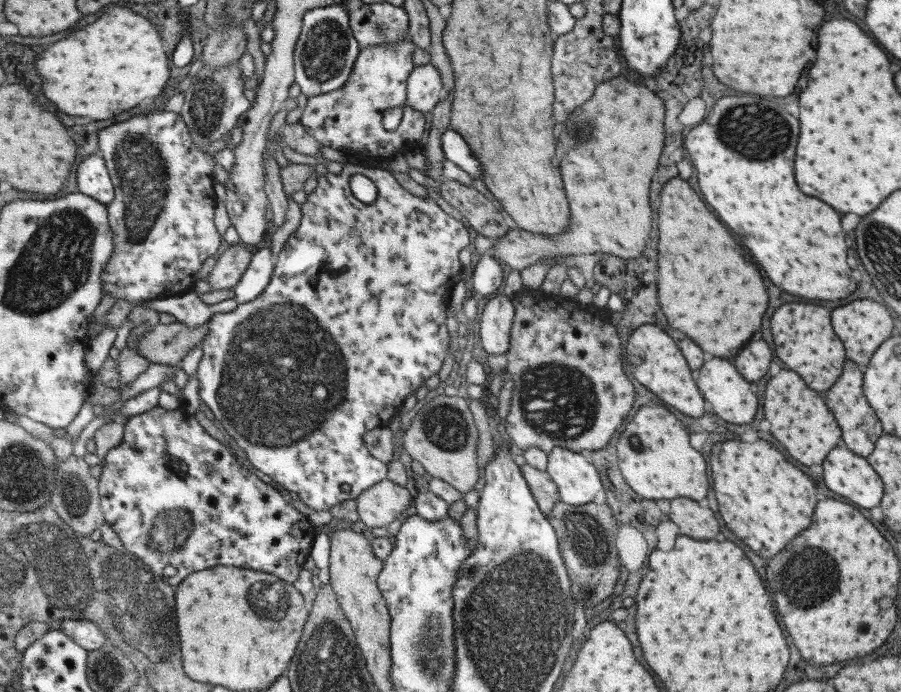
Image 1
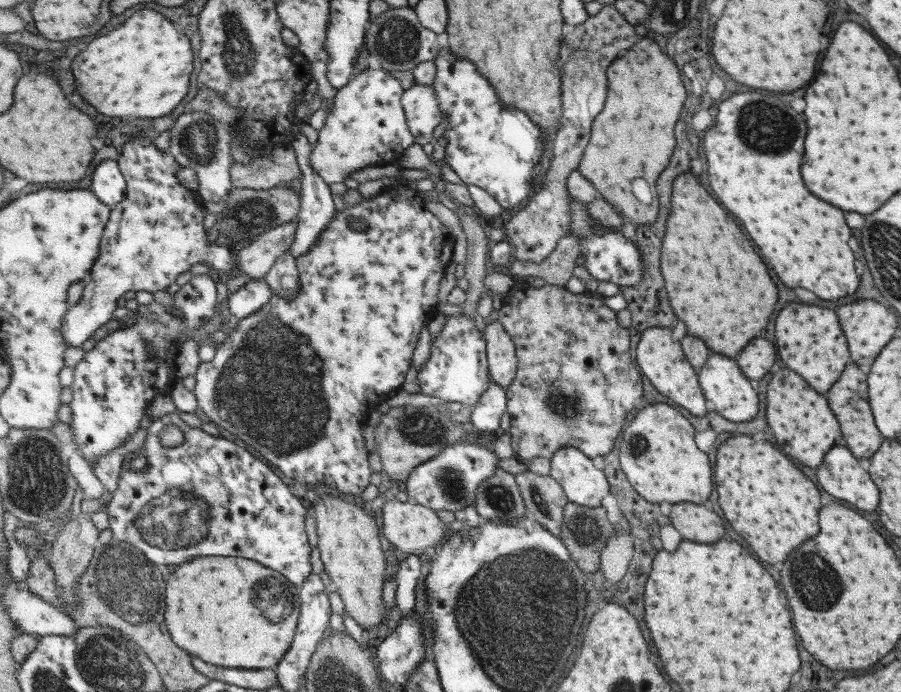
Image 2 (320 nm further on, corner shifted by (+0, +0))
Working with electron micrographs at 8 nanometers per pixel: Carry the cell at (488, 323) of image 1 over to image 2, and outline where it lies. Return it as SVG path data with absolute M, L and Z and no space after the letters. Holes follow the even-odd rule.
M497 320L487 322L484 335L487 340L489 374L497 386L506 390L515 376L513 344Z

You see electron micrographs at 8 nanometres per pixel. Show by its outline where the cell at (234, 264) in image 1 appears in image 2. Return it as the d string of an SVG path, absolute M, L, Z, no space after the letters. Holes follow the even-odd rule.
M298 220L276 226L239 250L236 256L239 273L255 279L263 278L280 256L292 250L298 226Z

